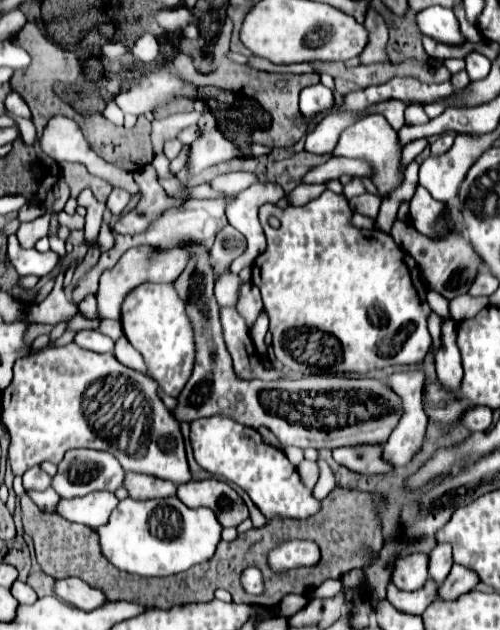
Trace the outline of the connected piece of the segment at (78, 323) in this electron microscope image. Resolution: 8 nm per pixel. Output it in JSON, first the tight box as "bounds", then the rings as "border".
{"bounds":[68,312,100,331],"border":[[[80,312],[69,322],[68,329],[79,331],[82,329],[97,329],[100,323],[100,318],[95,320],[86,319]]]}

